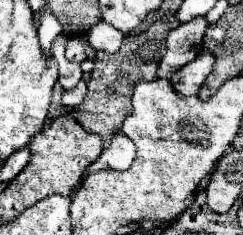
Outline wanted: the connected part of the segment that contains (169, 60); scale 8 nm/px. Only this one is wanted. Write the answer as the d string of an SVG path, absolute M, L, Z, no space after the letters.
M194 17L188 23L178 25L166 39L166 55L160 61L158 77L170 79L180 67L190 63L202 51L204 31L208 27L206 17Z

